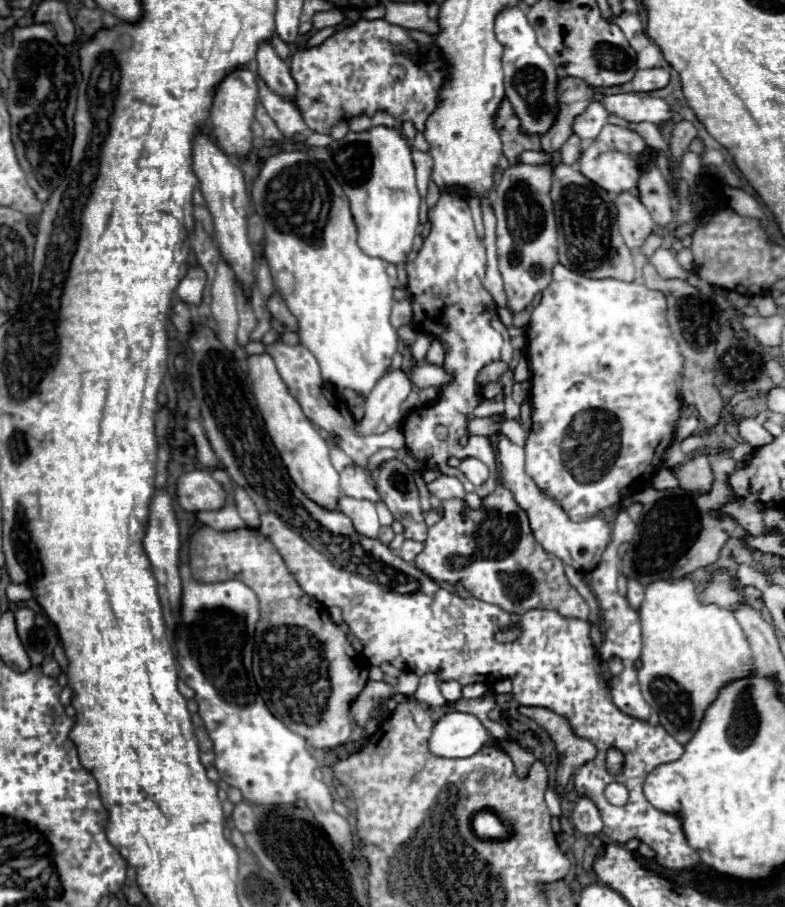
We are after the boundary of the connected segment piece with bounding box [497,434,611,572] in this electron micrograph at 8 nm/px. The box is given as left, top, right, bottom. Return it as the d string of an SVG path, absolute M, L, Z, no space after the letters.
M501 434L497 436L497 458L501 462L503 484L513 492L513 498L517 500L517 504L521 504L521 510L527 512L529 526L533 528L535 540L547 552L551 552L557 558L561 558L565 564L571 564L575 570L579 570L579 572L591 572L599 564L601 554L603 554L605 546L609 544L609 538L611 538L611 526L609 526L609 522L603 516L585 520L581 524L571 522L569 516L563 512L563 508L557 506L553 500L549 500L535 486L535 482L527 476L527 472L525 472L525 450L521 446L515 446L513 442L509 442L509 438L505 438Z

